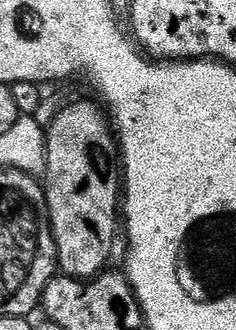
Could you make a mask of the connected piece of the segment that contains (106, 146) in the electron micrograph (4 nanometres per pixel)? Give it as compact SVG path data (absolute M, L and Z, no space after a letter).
M80 100L77 104L68 104L56 117L49 123L46 128L46 158L44 159L44 170L42 173L42 187L44 197L48 200L48 221L52 223L52 237L56 243L56 259L58 268L63 275L72 276L76 280L91 280L93 276L99 276L105 271L108 255L112 252L112 243L116 240L116 228L118 232L118 211L122 206L122 172L118 167L118 144L114 139L113 129L110 127L110 120L102 111L99 103L91 104L88 100Z

